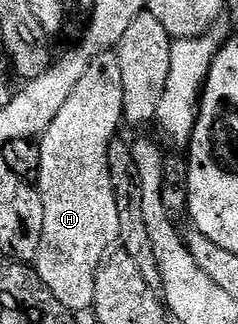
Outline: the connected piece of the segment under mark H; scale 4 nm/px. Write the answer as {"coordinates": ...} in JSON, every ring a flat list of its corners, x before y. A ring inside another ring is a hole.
{"coordinates":[[113,52,101,54,91,63,90,68,85,72,84,79,76,86,76,91,72,92,72,97,68,99,68,103,64,104,58,117,52,123,45,136,40,141,40,167,36,174,36,188,39,195,43,199,44,205,44,229,43,239,39,243,39,261,37,263,39,269,39,279,50,285,50,289,57,293,61,301,68,302,69,306,75,306,78,302,86,300,91,294,93,288,93,277,95,266,98,265,99,259,107,259,110,257,112,250,120,241,120,211,118,210,118,200,114,194,112,187,112,179,110,178,110,164,108,163,108,151,110,150,111,141,119,136,118,124,123,124,122,116,122,92,124,91,124,83,120,79,120,67,118,66,117,56]]}

